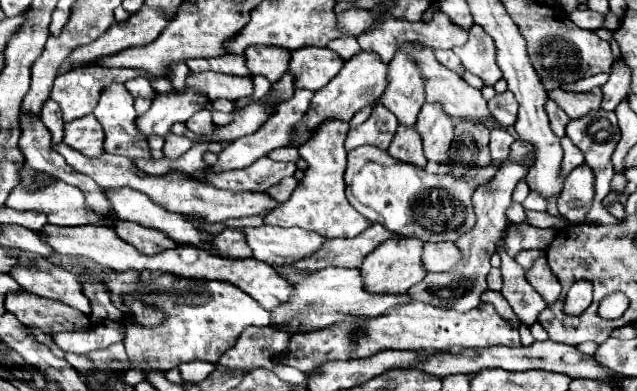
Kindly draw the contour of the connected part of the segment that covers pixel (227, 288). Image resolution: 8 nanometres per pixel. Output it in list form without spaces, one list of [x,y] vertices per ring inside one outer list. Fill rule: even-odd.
[[[106,272],[104,284],[112,292],[112,300],[116,306],[122,308],[122,314],[128,314],[124,306],[124,298],[140,298],[140,302],[146,302],[152,306],[156,312],[162,312],[162,322],[158,326],[130,326],[126,328],[126,354],[128,360],[134,366],[152,366],[160,370],[170,370],[178,368],[180,362],[192,362],[192,360],[208,360],[208,362],[218,362],[218,358],[236,344],[238,336],[242,334],[244,328],[248,326],[268,326],[270,314],[248,294],[244,294],[238,286],[232,286],[228,282],[220,280],[194,280],[194,278],[172,278],[172,274],[116,274],[116,272]]]

